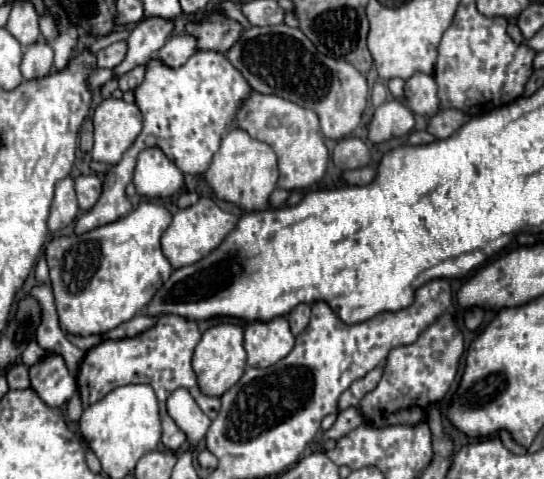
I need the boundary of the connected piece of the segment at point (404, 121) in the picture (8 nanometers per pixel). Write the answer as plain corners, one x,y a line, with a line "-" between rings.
390,100
376,108
370,122
370,140
382,142
394,136
404,136
414,128
414,114
406,102

